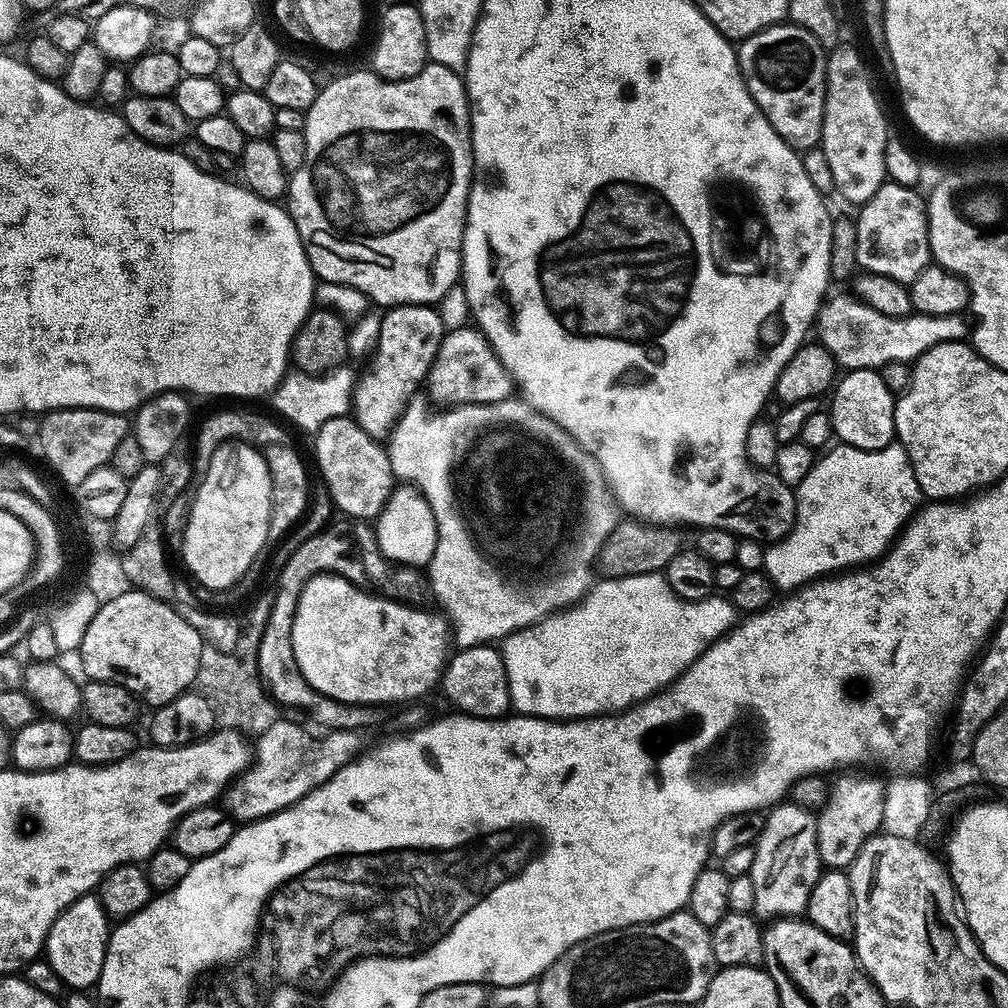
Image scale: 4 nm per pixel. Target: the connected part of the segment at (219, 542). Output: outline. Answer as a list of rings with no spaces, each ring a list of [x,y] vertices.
[[[230,440],[214,450],[203,471],[200,485],[199,480],[195,485],[196,497],[190,500],[184,545],[178,552],[202,587],[232,588],[265,551],[272,509],[270,470],[259,447]]]

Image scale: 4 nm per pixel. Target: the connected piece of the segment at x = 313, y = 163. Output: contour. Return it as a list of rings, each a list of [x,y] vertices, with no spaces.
[[[428,63],[414,78],[384,80],[371,70],[348,72],[317,91],[314,102],[304,117],[306,162],[291,173],[286,193],[288,213],[302,238],[306,258],[313,273],[323,283],[341,284],[361,292],[369,302],[381,309],[396,308],[399,304],[439,305],[446,290],[457,287],[461,279],[460,251],[464,245],[464,223],[468,220],[468,192],[474,179],[472,162],[472,118],[468,115],[468,90],[461,73],[441,64]]]

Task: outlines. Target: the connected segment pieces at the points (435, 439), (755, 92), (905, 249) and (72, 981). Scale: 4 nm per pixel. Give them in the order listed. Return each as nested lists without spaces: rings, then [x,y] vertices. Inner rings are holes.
[[[519,398],[489,404],[461,404],[451,410],[432,410],[436,412],[428,412],[429,405],[421,400],[413,399],[404,409],[400,421],[390,433],[386,447],[392,463],[393,477],[419,490],[426,502],[430,502],[430,510],[434,510],[438,542],[432,548],[432,561],[426,566],[426,577],[431,584],[431,595],[435,603],[438,602],[444,607],[443,615],[455,625],[455,643],[457,640],[457,645],[463,649],[483,645],[485,642],[503,641],[505,636],[509,636],[517,628],[529,628],[539,620],[545,620],[553,612],[570,608],[576,601],[584,599],[594,583],[596,556],[618,523],[618,508],[608,491],[608,484],[604,481],[603,467],[592,457],[591,451],[583,448],[576,441],[576,437],[568,433],[567,428],[558,426],[558,422],[546,418]]]
[[[791,22],[771,24],[739,41],[740,73],[762,114],[774,130],[797,150],[817,147],[824,125],[826,49],[804,28]]]
[[[886,182],[859,209],[860,216],[857,215],[855,221],[858,234],[858,265],[863,271],[885,276],[908,286],[914,278],[918,278],[918,274],[922,274],[924,268],[929,267],[928,210],[925,197],[919,196],[918,193],[916,188]]]
[[[92,894],[78,898],[56,919],[54,926],[50,926],[46,945],[48,964],[69,989],[88,990],[91,984],[92,987],[99,985],[109,935],[110,918],[104,913],[99,899]]]

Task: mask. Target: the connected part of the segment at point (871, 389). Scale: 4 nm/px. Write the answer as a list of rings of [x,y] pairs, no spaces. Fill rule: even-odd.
[[[853,368],[845,371],[831,389],[832,431],[835,439],[842,444],[849,444],[858,450],[882,450],[896,440],[894,410],[897,397],[886,390],[879,371],[875,368]]]

